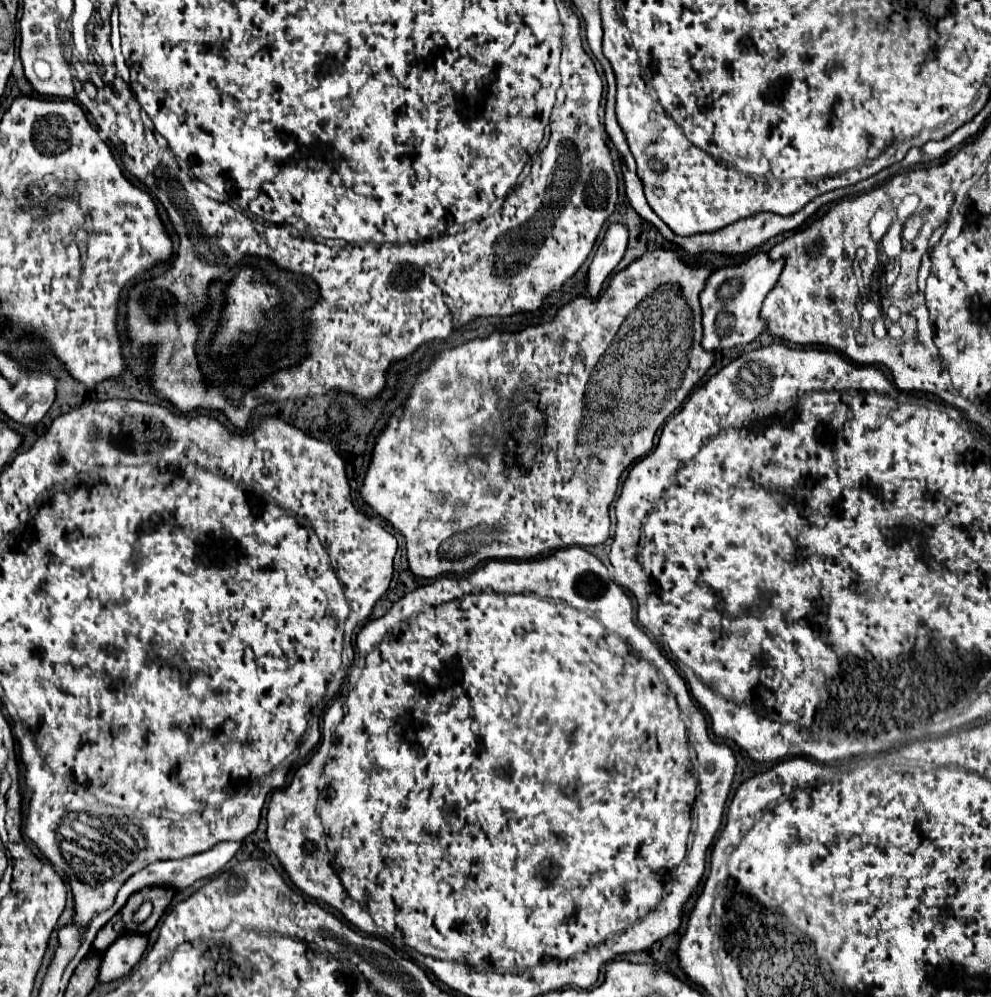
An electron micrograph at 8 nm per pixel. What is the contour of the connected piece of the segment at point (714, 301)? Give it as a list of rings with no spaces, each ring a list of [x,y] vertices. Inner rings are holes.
[[[757,251],[747,259],[739,259],[737,263],[729,263],[711,273],[705,289],[701,291],[703,347],[707,351],[747,345],[765,331],[765,319],[761,319],[761,305],[767,293],[775,287],[781,271],[783,259],[771,259],[769,253]]]

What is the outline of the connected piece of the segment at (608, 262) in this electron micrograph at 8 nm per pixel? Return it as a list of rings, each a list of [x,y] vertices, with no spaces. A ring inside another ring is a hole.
[[[621,223],[609,225],[603,241],[599,243],[599,249],[597,249],[595,259],[589,267],[589,273],[587,273],[587,289],[589,289],[591,297],[597,297],[605,277],[623,259],[625,247],[627,247],[627,227]]]

